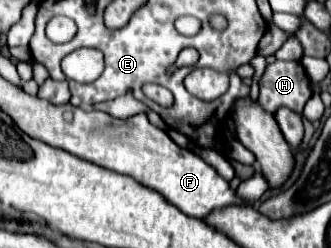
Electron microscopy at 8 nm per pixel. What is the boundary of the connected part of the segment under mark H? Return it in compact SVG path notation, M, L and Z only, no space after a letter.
M275 61L259 79L259 103L267 113L275 115L279 107L301 113L309 97L311 79L299 61Z

